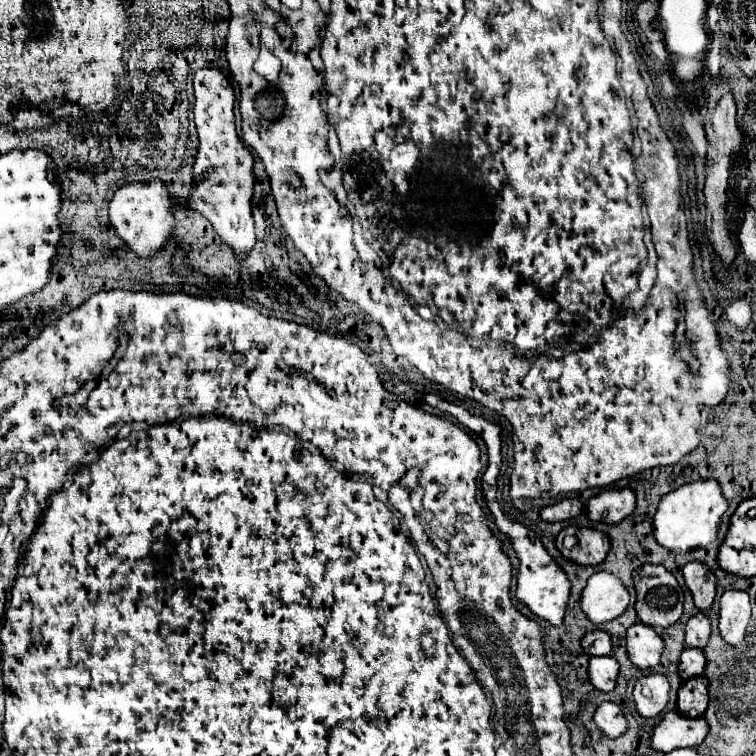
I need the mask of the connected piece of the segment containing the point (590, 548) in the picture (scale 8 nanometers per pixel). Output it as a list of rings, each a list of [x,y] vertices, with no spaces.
[[[582,526],[582,528],[574,528],[572,534],[578,536],[580,544],[568,552],[570,560],[578,564],[600,564],[604,560],[610,548],[610,540],[604,532]]]

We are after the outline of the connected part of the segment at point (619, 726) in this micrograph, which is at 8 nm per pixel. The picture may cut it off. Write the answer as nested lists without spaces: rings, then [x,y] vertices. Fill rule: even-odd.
[[[602,702],[594,714],[594,720],[596,720],[598,728],[610,738],[618,738],[620,734],[624,734],[628,730],[628,720],[626,720],[622,708],[614,702]]]

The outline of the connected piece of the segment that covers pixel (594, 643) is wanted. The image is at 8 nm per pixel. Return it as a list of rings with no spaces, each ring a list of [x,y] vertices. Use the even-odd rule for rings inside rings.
[[[592,630],[582,640],[584,650],[590,656],[610,656],[612,652],[612,636],[604,630]]]

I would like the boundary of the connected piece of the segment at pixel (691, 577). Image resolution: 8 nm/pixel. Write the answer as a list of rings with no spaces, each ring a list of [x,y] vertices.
[[[688,562],[684,566],[686,586],[694,594],[694,604],[700,610],[708,610],[716,596],[716,576],[704,562]]]

